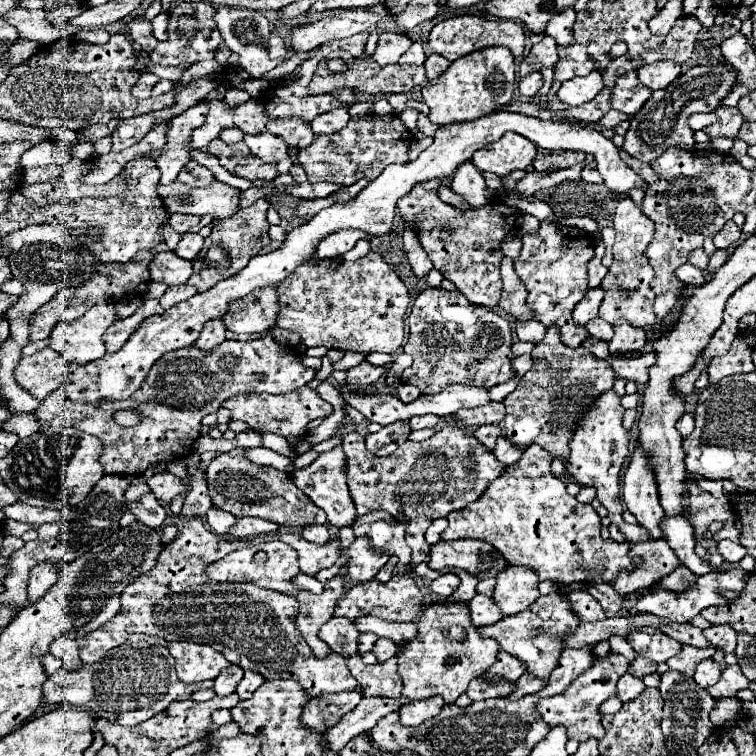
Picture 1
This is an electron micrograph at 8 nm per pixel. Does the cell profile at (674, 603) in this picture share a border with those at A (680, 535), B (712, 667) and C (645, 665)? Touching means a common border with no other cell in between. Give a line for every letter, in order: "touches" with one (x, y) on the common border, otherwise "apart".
A: touches (708, 572)
B: apart
C: apart

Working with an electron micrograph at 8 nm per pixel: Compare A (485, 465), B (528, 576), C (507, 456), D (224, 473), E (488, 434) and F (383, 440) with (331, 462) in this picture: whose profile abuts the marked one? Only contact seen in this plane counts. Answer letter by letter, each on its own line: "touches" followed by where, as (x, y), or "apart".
A: touches (346, 480)
B: apart
C: apart
D: touches (309, 498)
E: apart
F: apart

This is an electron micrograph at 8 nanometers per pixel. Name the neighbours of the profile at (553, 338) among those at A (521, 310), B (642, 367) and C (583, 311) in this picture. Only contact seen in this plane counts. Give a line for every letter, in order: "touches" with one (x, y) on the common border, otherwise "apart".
A: apart
B: touches (613, 369)
C: apart

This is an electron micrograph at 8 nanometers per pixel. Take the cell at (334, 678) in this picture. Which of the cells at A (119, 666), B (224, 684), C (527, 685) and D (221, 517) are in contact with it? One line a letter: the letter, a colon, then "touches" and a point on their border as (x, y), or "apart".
A: touches (103, 655)
B: touches (237, 666)
C: apart
D: touches (213, 531)

